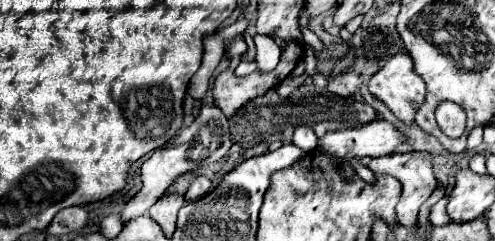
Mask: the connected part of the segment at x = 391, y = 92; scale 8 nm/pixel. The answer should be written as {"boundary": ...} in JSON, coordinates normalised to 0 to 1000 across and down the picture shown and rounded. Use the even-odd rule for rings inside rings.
{"boundary":[[[824,212],[796,228],[743,353],[747,386],[784,436],[784,452],[816,510],[836,502],[836,469],[857,419],[861,353],[836,295],[836,253]]]}

